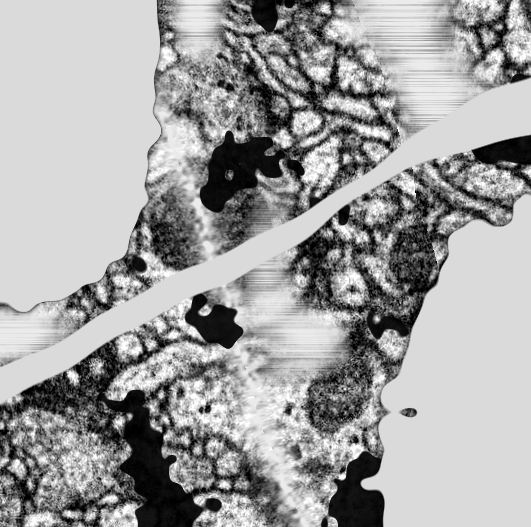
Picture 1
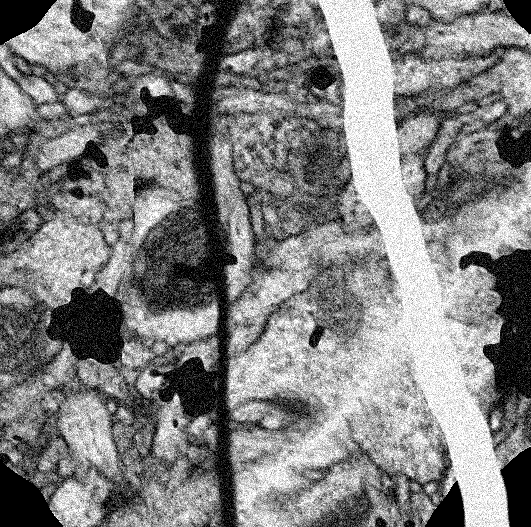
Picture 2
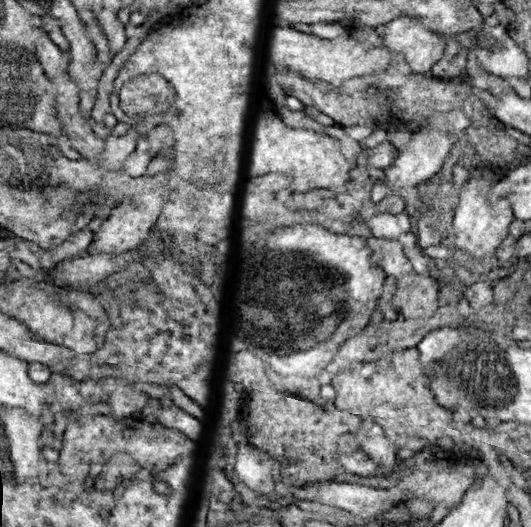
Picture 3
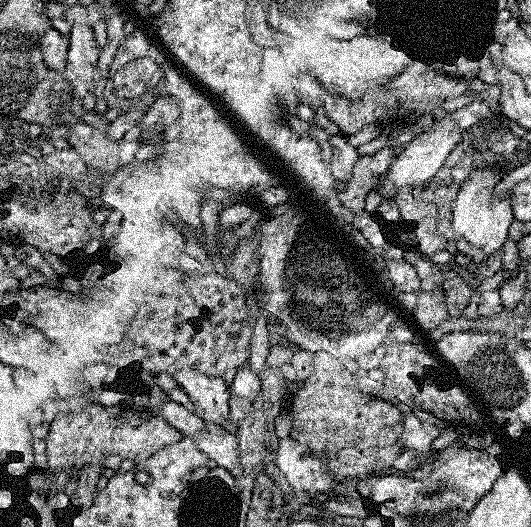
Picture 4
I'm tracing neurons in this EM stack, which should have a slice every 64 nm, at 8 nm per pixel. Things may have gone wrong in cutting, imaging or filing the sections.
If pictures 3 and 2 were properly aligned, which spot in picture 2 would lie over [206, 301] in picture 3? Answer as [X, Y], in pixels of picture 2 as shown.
[255, 189]

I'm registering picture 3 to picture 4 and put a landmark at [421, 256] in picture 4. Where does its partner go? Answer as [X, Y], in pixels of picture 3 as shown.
[420, 250]

